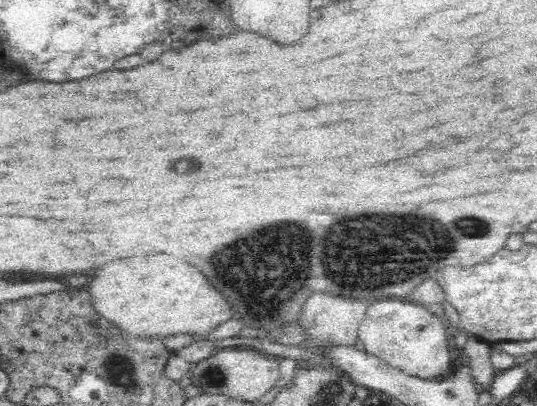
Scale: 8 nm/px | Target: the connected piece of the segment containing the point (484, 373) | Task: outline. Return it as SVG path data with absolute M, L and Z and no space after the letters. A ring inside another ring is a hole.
M468 334L463 355L477 386L483 390L489 389L495 377L493 374L495 368L489 358L488 342Z

